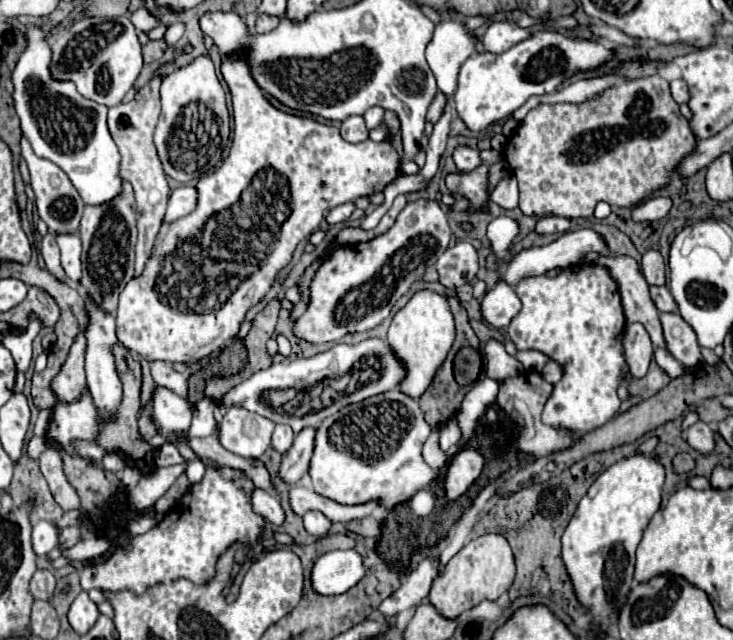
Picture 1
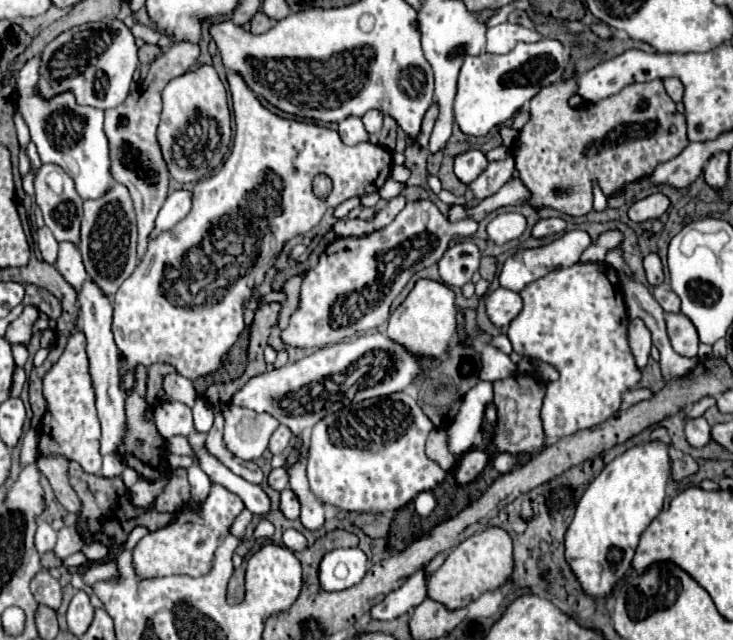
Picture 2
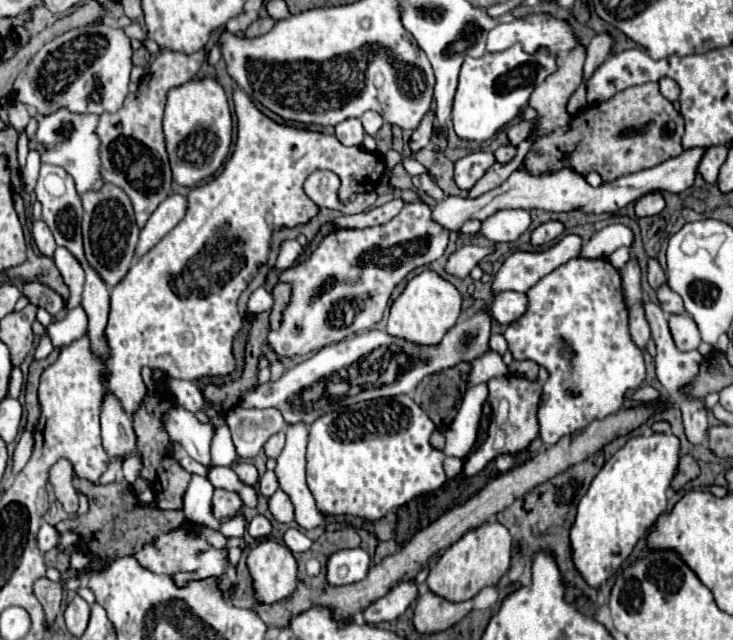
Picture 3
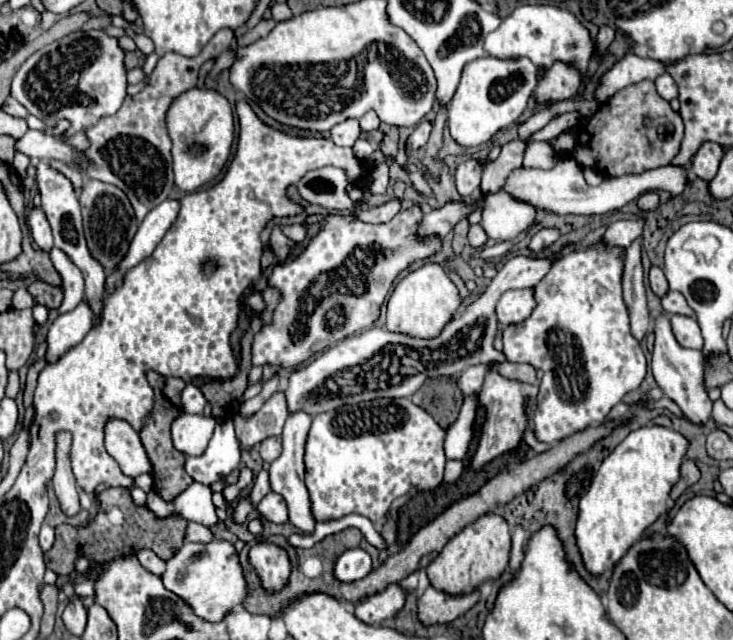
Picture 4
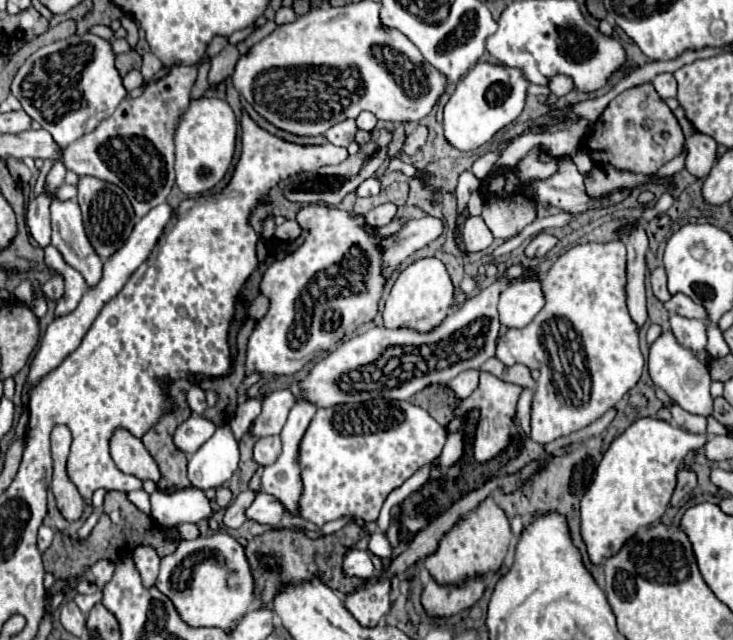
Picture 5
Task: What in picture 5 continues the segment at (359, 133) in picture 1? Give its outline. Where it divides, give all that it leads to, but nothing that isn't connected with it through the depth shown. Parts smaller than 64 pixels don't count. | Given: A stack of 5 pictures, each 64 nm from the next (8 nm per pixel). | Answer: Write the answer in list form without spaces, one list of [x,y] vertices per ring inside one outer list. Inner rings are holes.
[[[344,120],[334,124],[328,132],[326,132],[326,140],[334,146],[348,146],[354,140],[354,134],[358,132],[356,122],[354,120]]]

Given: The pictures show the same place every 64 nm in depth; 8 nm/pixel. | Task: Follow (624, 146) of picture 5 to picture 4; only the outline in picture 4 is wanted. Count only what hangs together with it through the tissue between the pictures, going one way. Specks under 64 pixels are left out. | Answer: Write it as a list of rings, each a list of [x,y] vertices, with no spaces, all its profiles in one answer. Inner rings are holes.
[[[646,80],[618,90],[618,94],[604,102],[592,118],[584,118],[578,126],[576,148],[572,154],[580,166],[594,168],[600,174],[642,174],[652,168],[668,166],[680,150],[682,136],[684,124],[680,114],[658,96],[654,82]]]

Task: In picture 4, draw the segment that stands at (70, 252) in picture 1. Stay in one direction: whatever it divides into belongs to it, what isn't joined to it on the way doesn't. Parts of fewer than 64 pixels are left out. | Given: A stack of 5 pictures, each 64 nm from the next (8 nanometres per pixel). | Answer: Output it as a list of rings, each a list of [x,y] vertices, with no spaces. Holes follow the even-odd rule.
[[[52,248],[48,252],[54,268],[58,270],[60,278],[62,278],[62,288],[64,288],[64,300],[62,306],[58,308],[60,314],[74,310],[82,300],[84,300],[84,276],[82,272],[70,262],[70,258],[66,254],[62,254],[62,250]]]

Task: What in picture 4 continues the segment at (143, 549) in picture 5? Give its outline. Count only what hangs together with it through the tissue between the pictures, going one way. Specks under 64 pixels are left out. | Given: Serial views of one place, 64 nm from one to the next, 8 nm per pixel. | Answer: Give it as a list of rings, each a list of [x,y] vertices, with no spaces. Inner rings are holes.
[[[138,550],[136,552],[136,558],[140,560],[140,564],[148,570],[148,572],[152,572],[152,574],[162,574],[164,572],[164,568],[166,568],[166,562],[162,560],[162,558],[158,558],[152,550]]]

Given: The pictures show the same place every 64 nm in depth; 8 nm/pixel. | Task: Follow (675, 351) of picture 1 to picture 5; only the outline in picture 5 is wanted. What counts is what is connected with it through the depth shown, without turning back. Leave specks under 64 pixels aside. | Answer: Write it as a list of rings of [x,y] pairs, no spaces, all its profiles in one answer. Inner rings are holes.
[[[678,314],[670,316],[670,328],[678,344],[690,348],[690,350],[704,350],[706,348],[706,324],[702,320],[690,320],[682,318]]]

